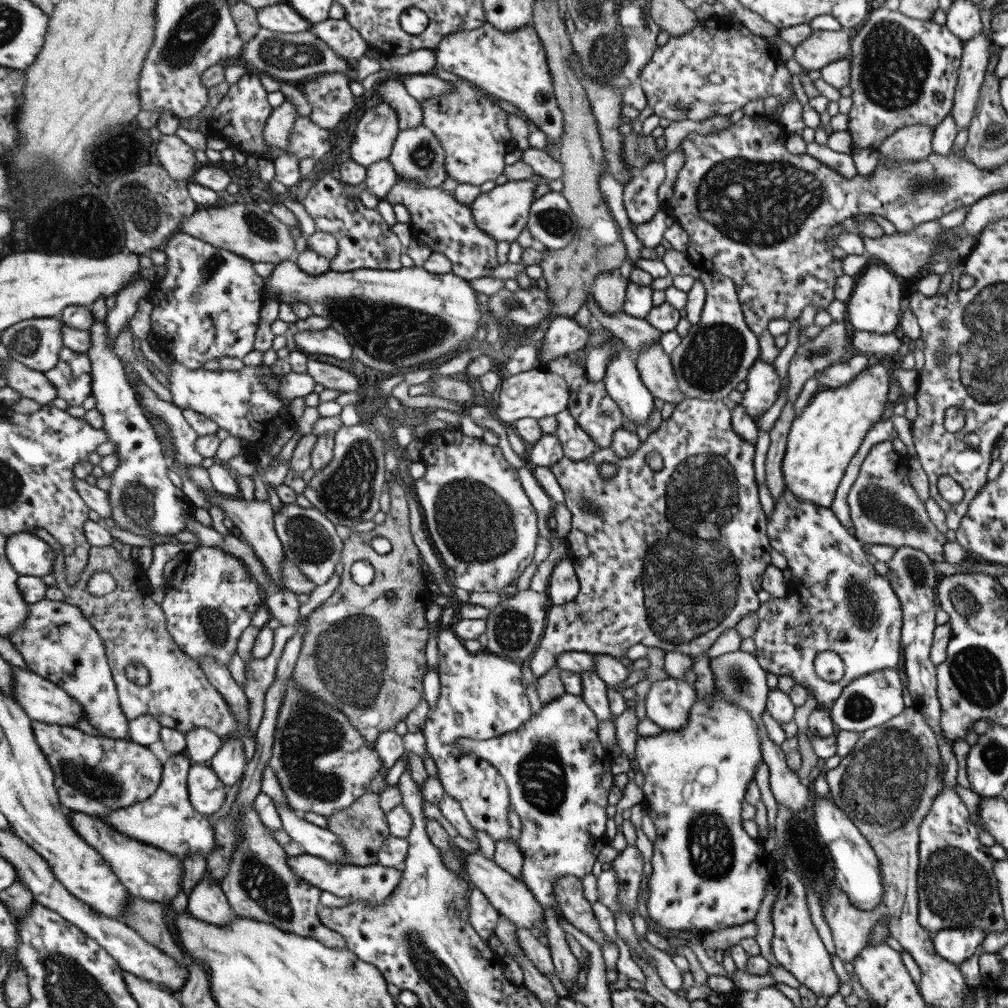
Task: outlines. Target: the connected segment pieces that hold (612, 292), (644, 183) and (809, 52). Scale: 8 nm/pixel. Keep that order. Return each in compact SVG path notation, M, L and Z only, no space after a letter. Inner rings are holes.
M619 271L599 273L593 281L591 294L595 302L606 313L622 310L624 294L629 280L623 279Z
M649 161L640 170L637 176L634 176L624 186L622 192L622 201L626 215L631 222L643 224L649 222L651 217L659 210L657 199L657 186L663 182L665 174L664 164L661 161Z
M815 30L794 48L792 58L806 70L820 70L823 65L846 58L850 52L852 31Z

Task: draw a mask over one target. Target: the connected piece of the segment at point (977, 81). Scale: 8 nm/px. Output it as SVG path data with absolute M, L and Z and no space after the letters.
M982 31L963 42L953 104L949 112L953 115L958 130L967 128L971 120L978 90L986 73L985 66L989 64L988 48L991 45L992 42L985 38Z

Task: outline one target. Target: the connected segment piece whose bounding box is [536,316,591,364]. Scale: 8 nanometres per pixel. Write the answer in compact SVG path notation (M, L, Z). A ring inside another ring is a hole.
M555 316L548 324L541 340L541 356L536 358L541 364L584 348L591 331L577 325L572 317Z

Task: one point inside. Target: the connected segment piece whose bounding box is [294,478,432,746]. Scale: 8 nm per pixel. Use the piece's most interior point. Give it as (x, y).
(363, 654)

